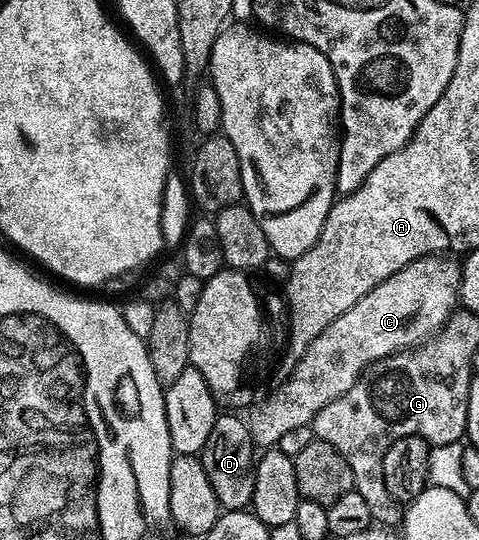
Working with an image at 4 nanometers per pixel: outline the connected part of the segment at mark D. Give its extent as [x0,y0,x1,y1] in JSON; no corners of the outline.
[202,411,258,511]

